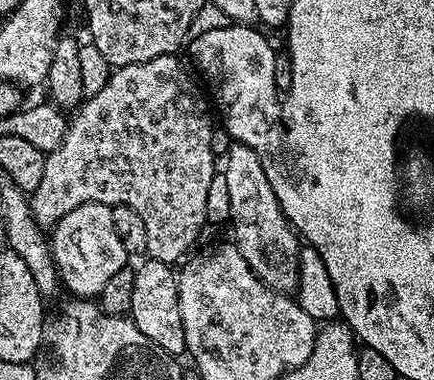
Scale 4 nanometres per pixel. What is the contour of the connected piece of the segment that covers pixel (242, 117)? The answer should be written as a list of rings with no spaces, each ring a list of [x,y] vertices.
[[[230,23],[226,27],[219,28],[217,30],[206,31],[203,35],[198,35],[191,38],[188,48],[190,47],[190,55],[201,73],[204,75],[216,101],[216,105],[219,111],[223,114],[222,119],[226,127],[227,133],[232,137],[230,138],[237,144],[242,144],[250,147],[252,150],[258,152],[258,157],[262,161],[263,171],[267,173],[268,165],[273,165],[276,161],[276,157],[281,157],[284,154],[286,148],[286,141],[288,135],[286,133],[286,109],[284,107],[283,98],[279,93],[276,82],[274,80],[274,63],[276,59],[277,50],[273,48],[271,43],[256,29],[248,23]]]

